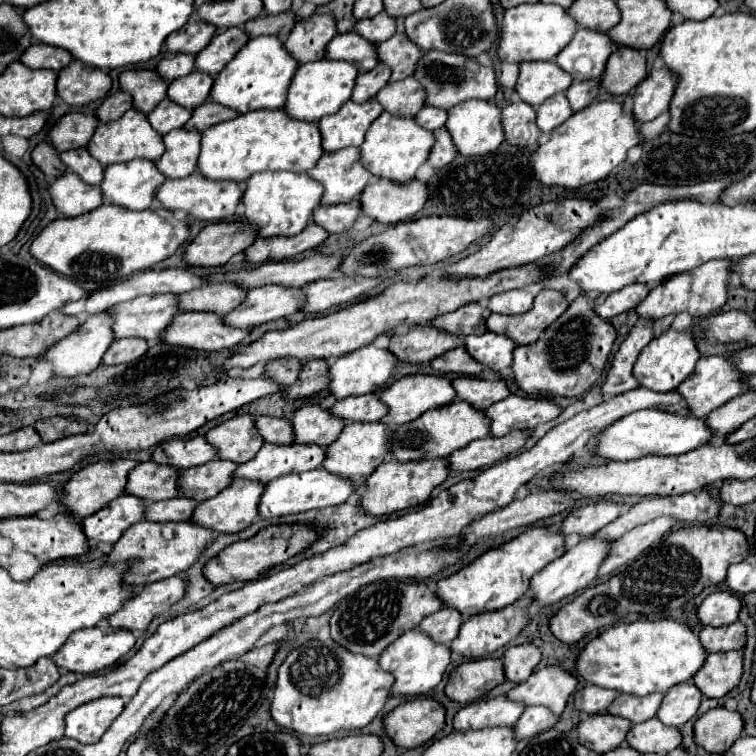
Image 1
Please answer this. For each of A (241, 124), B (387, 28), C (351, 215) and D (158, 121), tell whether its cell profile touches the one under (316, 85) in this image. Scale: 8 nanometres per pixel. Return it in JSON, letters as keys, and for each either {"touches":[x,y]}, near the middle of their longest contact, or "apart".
{"A":{"touches":[295,119]},"B":"apart","C":"apart","D":"apart"}

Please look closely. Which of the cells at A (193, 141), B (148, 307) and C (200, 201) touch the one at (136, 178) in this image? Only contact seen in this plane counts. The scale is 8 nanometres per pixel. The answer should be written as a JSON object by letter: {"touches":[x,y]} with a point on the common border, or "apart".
{"A":{"touches":[159,170]},"B":"apart","C":{"touches":[159,186]}}

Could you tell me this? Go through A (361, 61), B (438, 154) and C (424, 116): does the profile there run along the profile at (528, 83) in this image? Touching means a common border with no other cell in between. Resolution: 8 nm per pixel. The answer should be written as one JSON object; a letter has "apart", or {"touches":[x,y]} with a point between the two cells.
{"A":"apart","B":"apart","C":"apart"}

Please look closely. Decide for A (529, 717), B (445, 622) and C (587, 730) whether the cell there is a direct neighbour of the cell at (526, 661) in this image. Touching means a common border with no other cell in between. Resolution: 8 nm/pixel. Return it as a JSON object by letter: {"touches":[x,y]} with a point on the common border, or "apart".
{"A":"apart","B":"apart","C":"apart"}

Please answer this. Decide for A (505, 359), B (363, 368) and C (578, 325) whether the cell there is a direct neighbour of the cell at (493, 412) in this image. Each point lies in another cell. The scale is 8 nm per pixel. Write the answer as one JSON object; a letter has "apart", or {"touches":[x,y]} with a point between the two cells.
{"A":"apart","B":"apart","C":{"touches":[539,397]}}

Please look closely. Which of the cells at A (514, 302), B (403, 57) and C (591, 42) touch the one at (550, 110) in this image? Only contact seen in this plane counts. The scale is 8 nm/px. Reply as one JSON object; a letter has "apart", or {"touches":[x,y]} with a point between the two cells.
{"A":"apart","B":"apart","C":"apart"}

